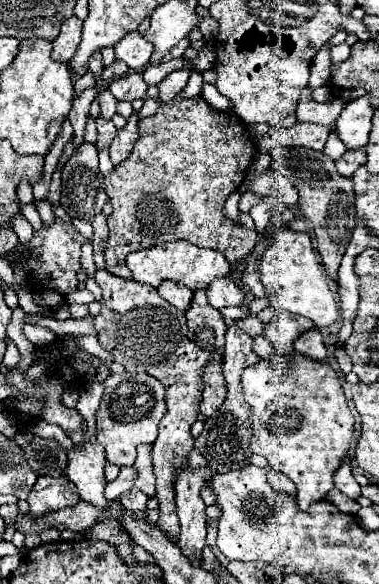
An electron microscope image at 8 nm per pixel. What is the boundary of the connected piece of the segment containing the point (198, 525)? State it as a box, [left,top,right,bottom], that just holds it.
[176,465,212,567]

